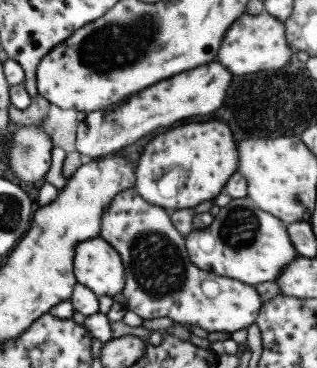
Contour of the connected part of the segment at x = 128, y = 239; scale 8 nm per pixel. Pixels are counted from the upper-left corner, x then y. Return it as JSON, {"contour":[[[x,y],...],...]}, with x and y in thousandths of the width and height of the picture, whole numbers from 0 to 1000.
{"contour":[[[426,508],[404,511],[401,516],[379,522],[366,538],[353,543],[347,563],[334,571],[334,582],[328,582],[322,592],[315,644],[350,663],[350,668],[363,674],[363,679],[385,696],[388,728],[394,728],[394,780],[388,780],[388,791],[382,791],[382,796],[394,807],[394,829],[401,813],[404,842],[423,848],[432,859],[445,861],[445,867],[461,872],[527,861],[552,870],[552,875],[574,878],[577,886],[590,883],[628,889],[653,899],[653,905],[703,902],[726,908],[754,897],[782,894],[798,875],[808,875],[826,832],[826,818],[811,796],[804,774],[770,772],[716,753],[691,753],[685,747],[644,739],[644,734],[634,734],[621,728],[621,723],[609,720],[609,715],[596,707],[593,682],[587,679],[587,649],[571,641],[568,630],[552,620],[552,614],[546,614],[546,606],[533,592],[533,571],[489,560],[486,554],[470,554],[470,549],[464,549],[454,538],[445,538],[445,533],[429,524]]]}

